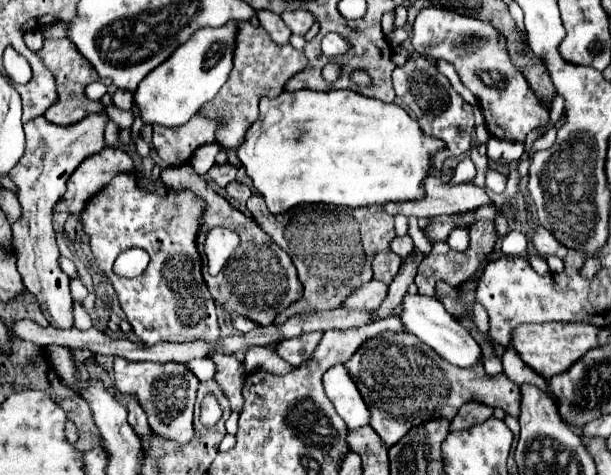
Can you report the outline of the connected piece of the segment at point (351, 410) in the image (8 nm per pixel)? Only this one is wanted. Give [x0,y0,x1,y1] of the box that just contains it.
[322,365,370,429]

